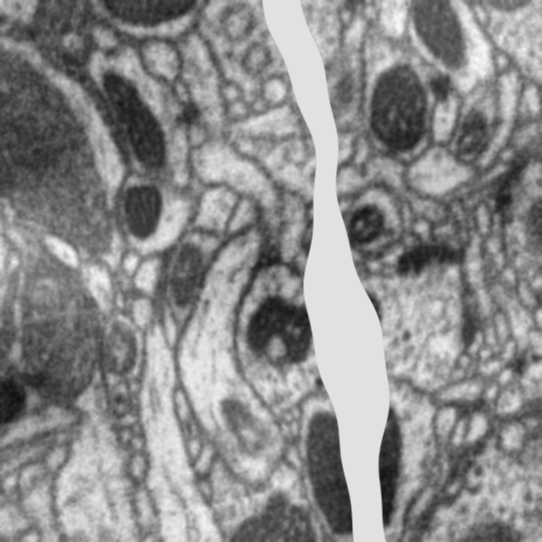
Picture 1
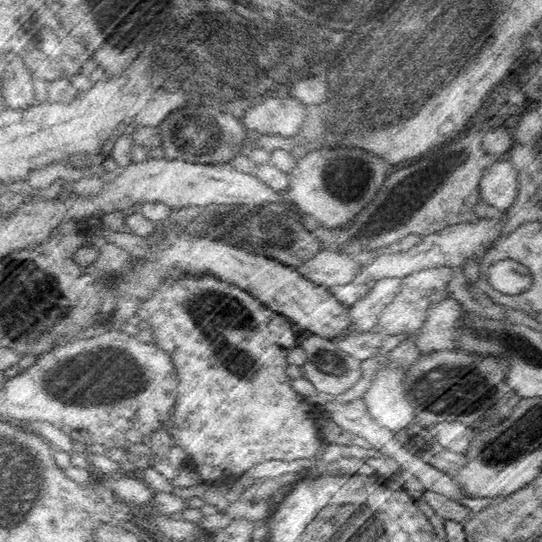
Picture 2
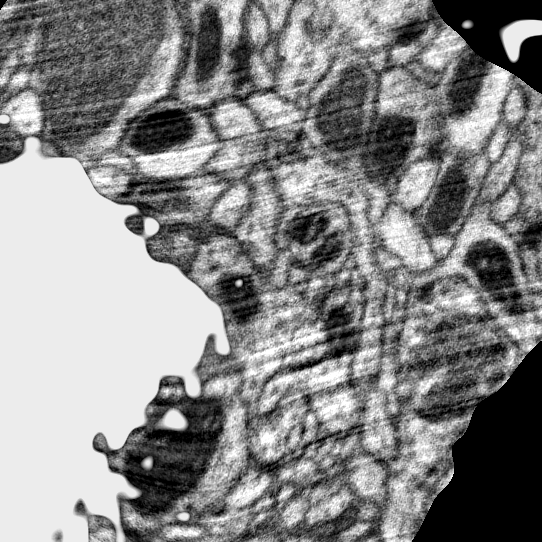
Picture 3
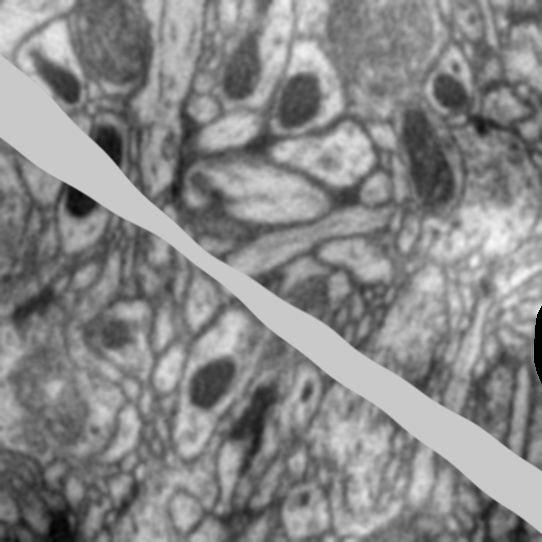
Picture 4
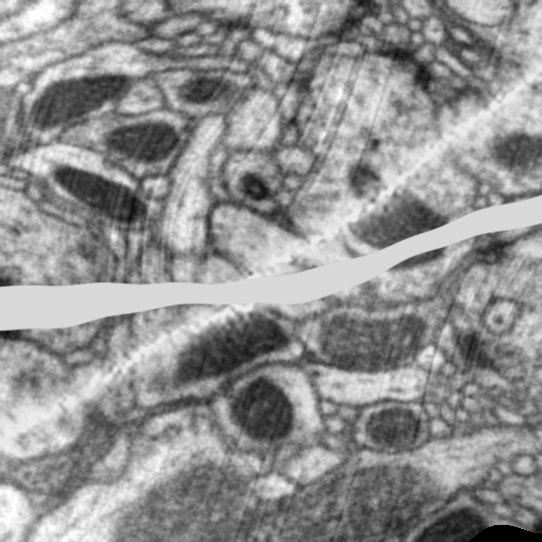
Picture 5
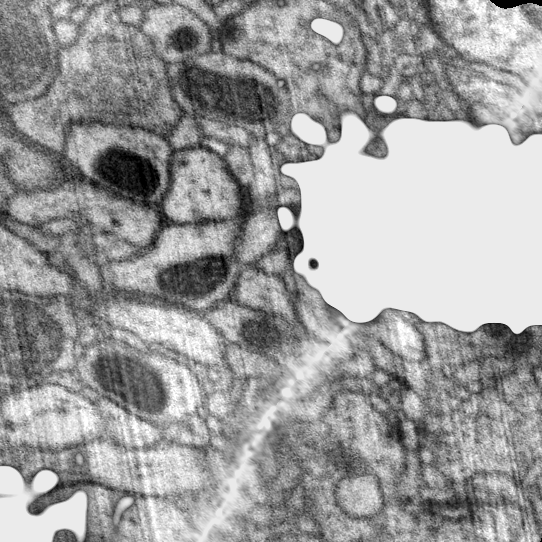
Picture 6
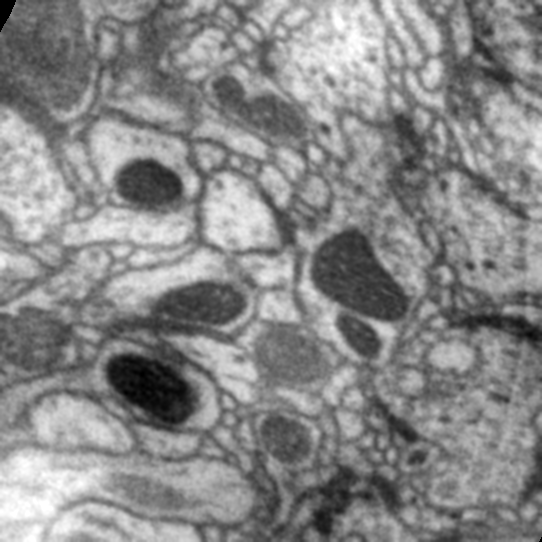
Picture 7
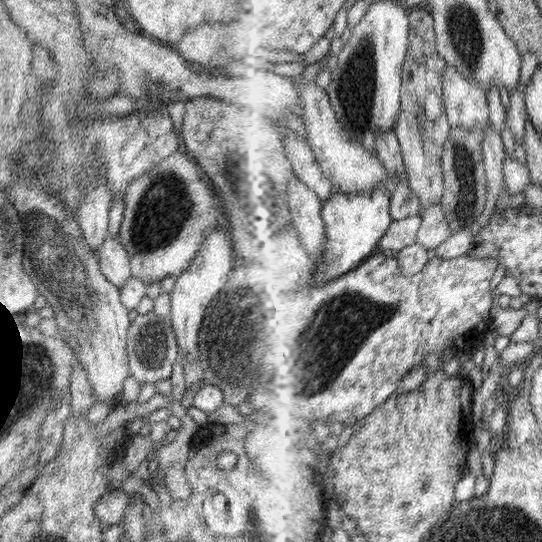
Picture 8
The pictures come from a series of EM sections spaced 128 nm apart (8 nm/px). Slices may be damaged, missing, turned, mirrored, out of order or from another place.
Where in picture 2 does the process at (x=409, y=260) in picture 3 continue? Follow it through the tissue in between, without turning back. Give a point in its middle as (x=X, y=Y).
(x=387, y=408)

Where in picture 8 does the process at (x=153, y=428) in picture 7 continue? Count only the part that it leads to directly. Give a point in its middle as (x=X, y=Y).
(x=115, y=260)

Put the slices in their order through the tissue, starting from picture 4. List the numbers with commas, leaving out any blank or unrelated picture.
4, 6, 7, 8, 5, 2, 1, 3

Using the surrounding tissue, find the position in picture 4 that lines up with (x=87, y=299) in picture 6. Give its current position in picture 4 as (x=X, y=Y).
(x=161, y=105)

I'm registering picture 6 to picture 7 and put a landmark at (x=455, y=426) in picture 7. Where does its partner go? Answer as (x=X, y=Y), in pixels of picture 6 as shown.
(x=452, y=387)

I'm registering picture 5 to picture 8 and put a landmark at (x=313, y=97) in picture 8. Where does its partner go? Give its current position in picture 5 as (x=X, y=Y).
(x=131, y=253)

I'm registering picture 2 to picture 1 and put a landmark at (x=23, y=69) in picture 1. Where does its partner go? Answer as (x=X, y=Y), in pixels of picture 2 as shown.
(x=478, y=49)

